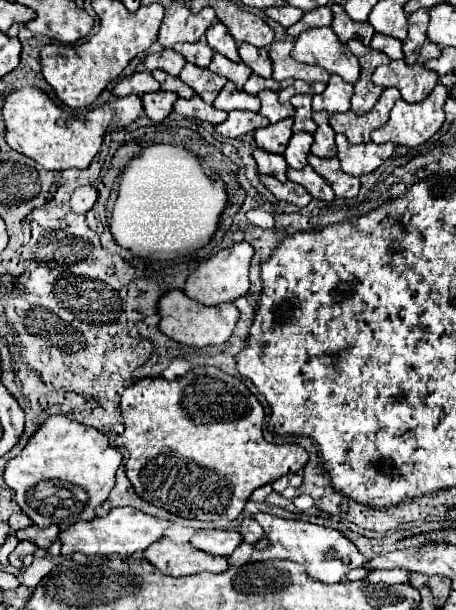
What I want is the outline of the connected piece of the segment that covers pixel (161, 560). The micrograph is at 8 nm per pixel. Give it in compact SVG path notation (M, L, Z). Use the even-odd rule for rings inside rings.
M168 537L158 539L144 551L144 559L158 567L164 575L174 575L174 577L186 577L186 575L196 575L202 571L210 573L220 573L228 569L226 557L216 557L206 551L198 551L190 543L176 545Z

